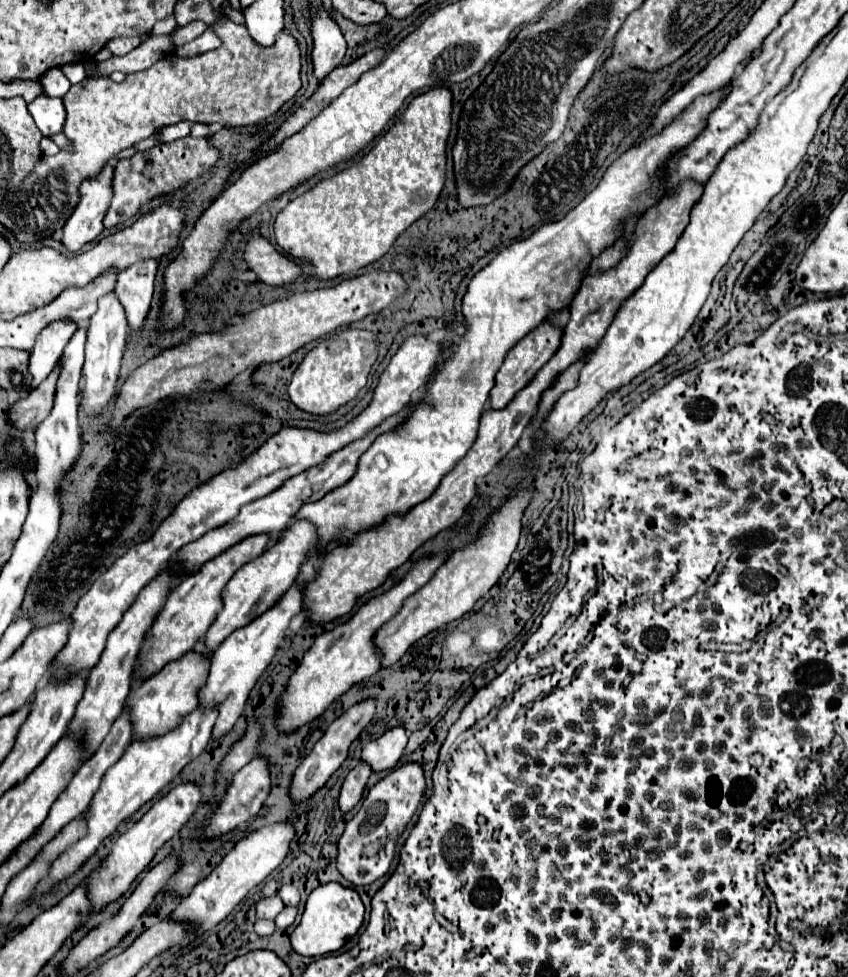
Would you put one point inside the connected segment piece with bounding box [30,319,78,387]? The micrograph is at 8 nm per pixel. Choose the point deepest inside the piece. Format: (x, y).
(50, 343)

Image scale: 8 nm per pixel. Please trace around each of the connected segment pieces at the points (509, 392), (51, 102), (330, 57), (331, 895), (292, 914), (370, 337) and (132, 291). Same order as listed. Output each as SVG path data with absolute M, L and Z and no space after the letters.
M540 323L524 339L520 339L520 343L516 343L516 347L512 347L512 351L508 351L502 367L496 373L496 385L490 391L492 409L506 407L514 399L514 395L530 383L530 379L536 375L536 371L544 363L548 363L548 359L556 353L556 349L560 347L560 339L562 339L560 327L552 327L552 323Z
M48 95L36 97L32 103L28 103L28 111L38 125L38 129L48 137L54 133L60 133L64 127L66 111L62 99L54 99Z
M310 3L310 31L314 39L312 49L314 75L318 81L322 81L344 59L346 41L336 21L318 3Z
M326 883L310 893L306 909L302 913L302 921L290 935L290 945L298 955L322 957L342 949L344 943L358 933L362 923L364 923L364 905L358 893L350 887L342 887L340 883Z
M284 907L276 917L276 925L278 929L288 929L294 923L294 919L296 919L296 911L290 911L290 907Z
M346 329L332 339L322 339L300 363L288 385L290 401L310 415L332 415L352 401L366 385L372 365L378 359L378 339L370 331Z
M148 259L118 273L118 283L114 293L120 299L122 307L126 309L126 319L132 331L140 331L148 315L156 269L158 269L158 261Z

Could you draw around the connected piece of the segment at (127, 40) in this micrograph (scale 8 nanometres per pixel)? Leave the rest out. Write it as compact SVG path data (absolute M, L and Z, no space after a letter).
M116 37L106 43L112 55L126 55L130 49L136 49L142 43L141 37Z

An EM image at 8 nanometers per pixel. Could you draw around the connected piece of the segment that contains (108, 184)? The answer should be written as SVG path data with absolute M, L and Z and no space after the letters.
M104 167L96 179L82 183L80 203L62 229L62 243L70 253L78 253L102 233L102 219L112 199L112 173L112 167Z

